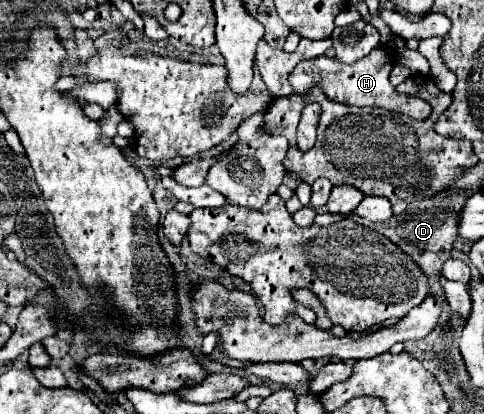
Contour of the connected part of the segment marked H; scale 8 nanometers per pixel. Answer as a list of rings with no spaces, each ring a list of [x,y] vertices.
[[[376,47],[376,49],[372,49],[370,55],[366,55],[364,59],[360,59],[358,63],[352,63],[352,65],[340,63],[338,59],[330,59],[326,55],[302,61],[294,67],[288,81],[294,89],[294,93],[304,93],[312,85],[320,85],[320,87],[324,87],[324,93],[332,101],[338,101],[344,105],[356,105],[356,107],[370,105],[370,107],[382,107],[382,109],[388,109],[394,113],[408,115],[412,119],[428,119],[430,105],[424,99],[402,95],[394,89],[394,85],[388,79],[392,69],[394,69],[394,53],[384,47]]]

